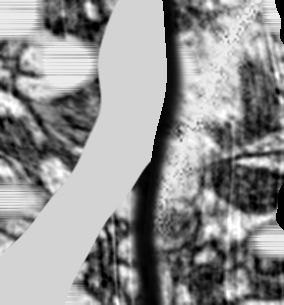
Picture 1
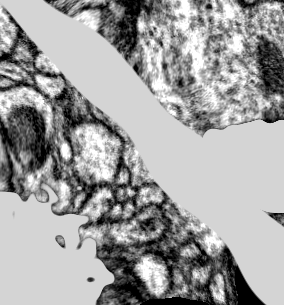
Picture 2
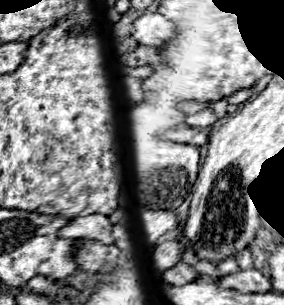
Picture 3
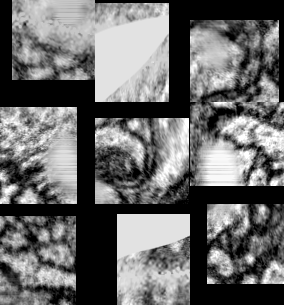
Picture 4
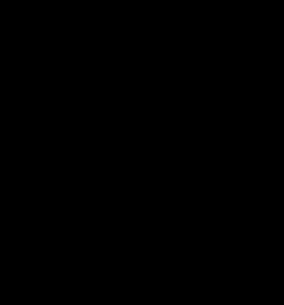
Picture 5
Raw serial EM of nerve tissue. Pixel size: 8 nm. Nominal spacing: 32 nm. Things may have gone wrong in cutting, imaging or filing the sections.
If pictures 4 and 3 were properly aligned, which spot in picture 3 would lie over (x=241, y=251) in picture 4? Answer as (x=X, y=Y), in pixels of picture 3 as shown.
(x=64, y=290)

